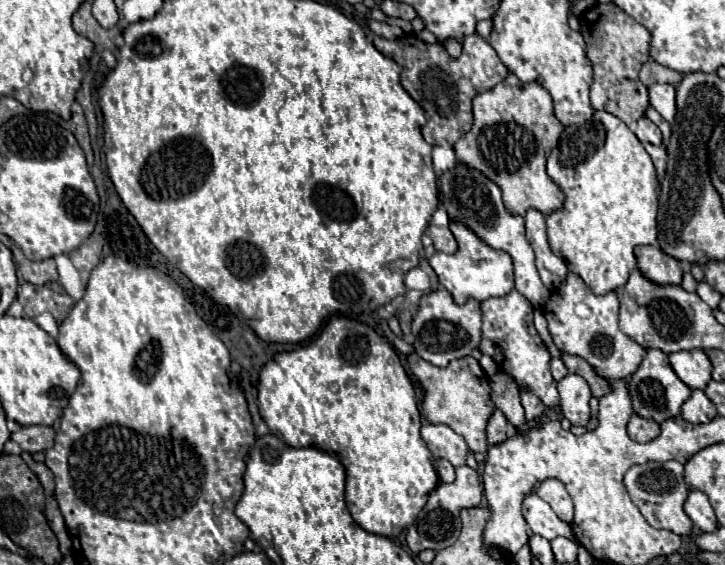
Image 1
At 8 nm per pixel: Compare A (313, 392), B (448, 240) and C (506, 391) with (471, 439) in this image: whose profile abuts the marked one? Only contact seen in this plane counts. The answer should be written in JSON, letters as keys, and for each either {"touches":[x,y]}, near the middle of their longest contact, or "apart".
{"A":{"touches":[420,412]},"B":"apart","C":{"touches":[489,393]}}

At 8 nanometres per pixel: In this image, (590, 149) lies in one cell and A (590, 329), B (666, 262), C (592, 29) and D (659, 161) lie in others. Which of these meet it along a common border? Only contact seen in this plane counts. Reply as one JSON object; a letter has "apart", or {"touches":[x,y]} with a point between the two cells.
{"A":{"touches":[588,287]},"B":{"touches":[638,245]},"C":{"touches":[614,115]},"D":{"touches":[651,159]}}

